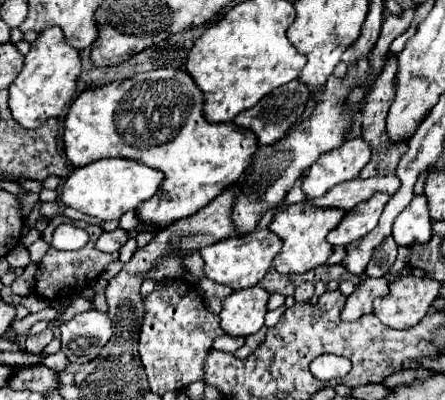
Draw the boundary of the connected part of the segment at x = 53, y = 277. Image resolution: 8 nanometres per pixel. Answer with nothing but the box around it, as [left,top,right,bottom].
[34,215,118,299]

